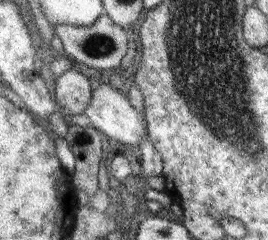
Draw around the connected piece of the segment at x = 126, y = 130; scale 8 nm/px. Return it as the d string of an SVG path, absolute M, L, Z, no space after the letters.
M102 84L92 93L92 100L83 111L90 119L90 125L104 135L104 138L116 139L126 145L135 145L138 149L139 143L146 137L146 123L139 111L131 106L129 97L126 97L118 89L111 85Z

